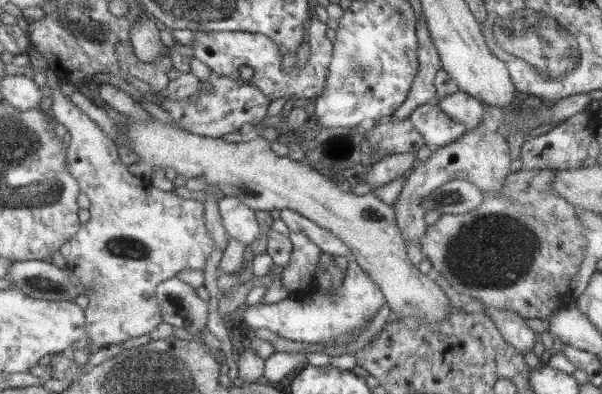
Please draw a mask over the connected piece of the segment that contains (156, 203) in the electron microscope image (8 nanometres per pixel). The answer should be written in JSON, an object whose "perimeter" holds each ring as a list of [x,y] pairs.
{"perimeter":[[[47,70],[46,73],[46,85],[51,89],[52,104],[49,107],[48,117],[53,123],[61,123],[69,136],[71,136],[70,144],[67,144],[66,151],[66,170],[69,175],[77,182],[79,191],[87,196],[89,201],[88,212],[89,219],[86,224],[81,224],[79,229],[71,236],[71,239],[65,242],[58,251],[64,258],[65,267],[70,269],[73,275],[77,277],[77,281],[81,283],[82,286],[86,287],[88,293],[86,293],[88,298],[88,305],[84,309],[85,316],[85,331],[88,335],[88,347],[86,347],[85,352],[89,355],[91,352],[97,351],[100,347],[105,347],[106,345],[117,345],[131,337],[139,337],[139,335],[145,335],[150,331],[153,331],[159,323],[162,322],[162,315],[160,307],[157,305],[156,296],[154,295],[155,286],[157,286],[161,281],[173,278],[182,269],[198,269],[203,271],[205,267],[205,259],[210,254],[215,252],[215,244],[211,239],[210,233],[204,224],[204,205],[201,201],[195,199],[184,199],[177,196],[175,192],[161,191],[154,189],[149,182],[149,179],[141,177],[138,175],[133,175],[127,168],[126,165],[119,160],[119,155],[117,154],[117,146],[114,141],[105,137],[101,132],[101,129],[97,127],[95,122],[89,120],[89,117],[81,112],[72,102],[70,102],[68,96],[63,96],[59,90],[59,85],[61,83],[62,77],[58,73],[53,73],[51,70]]]}

